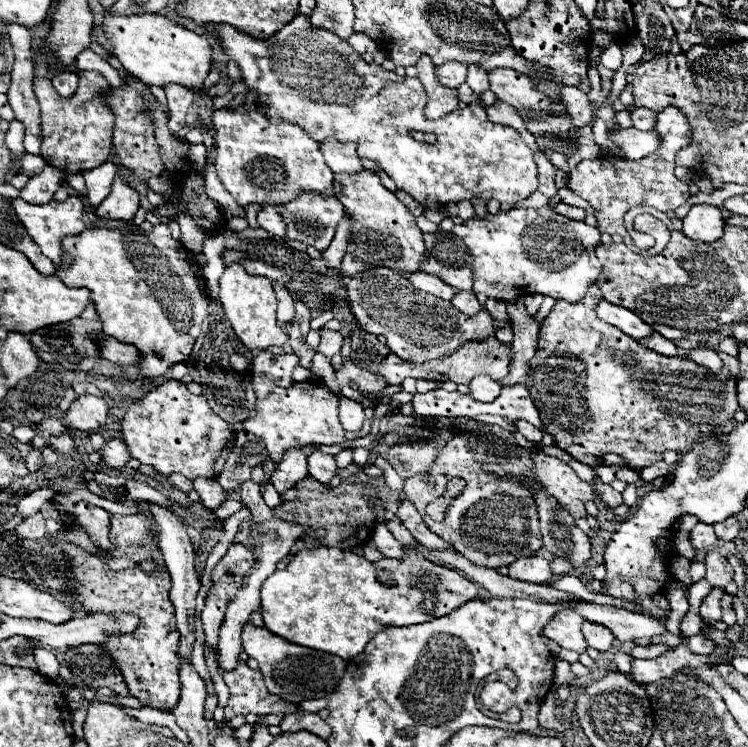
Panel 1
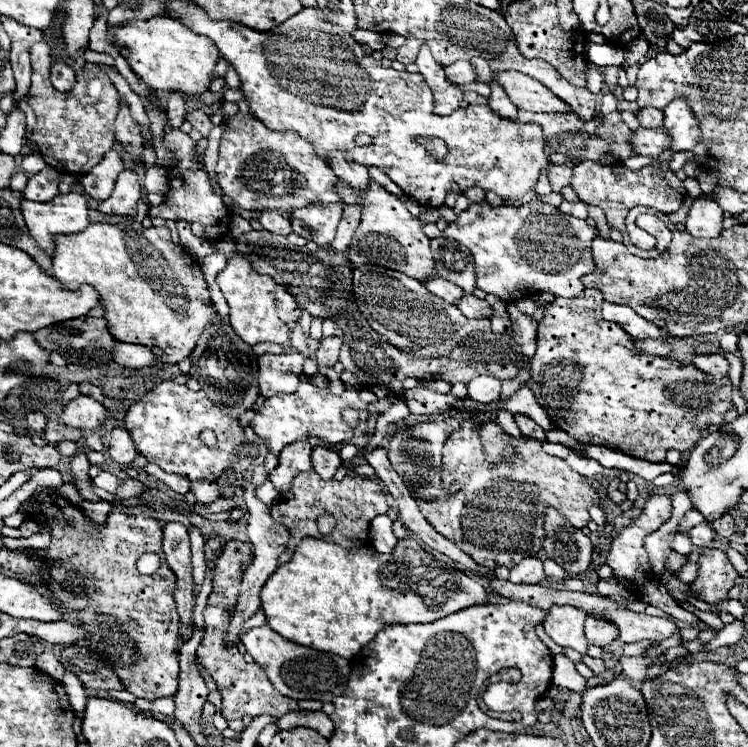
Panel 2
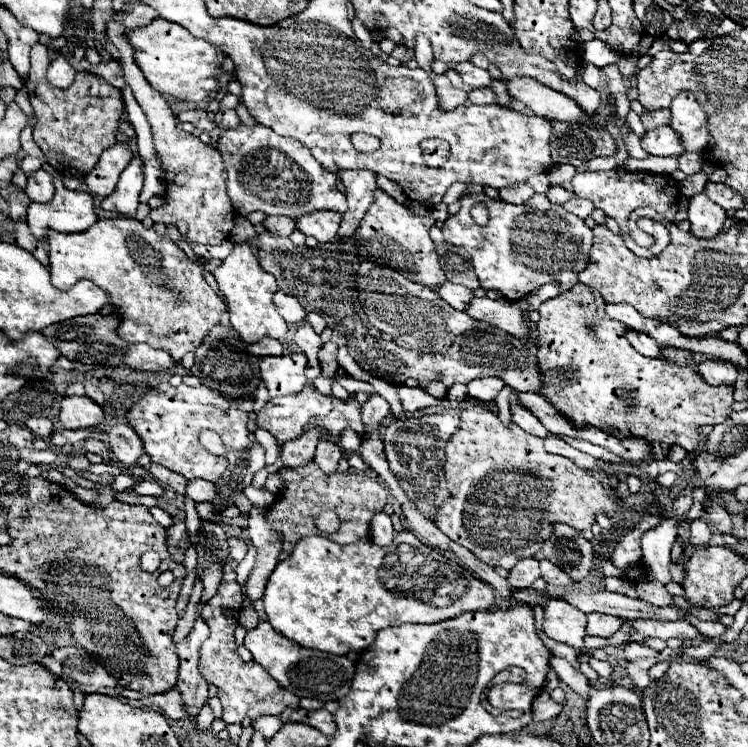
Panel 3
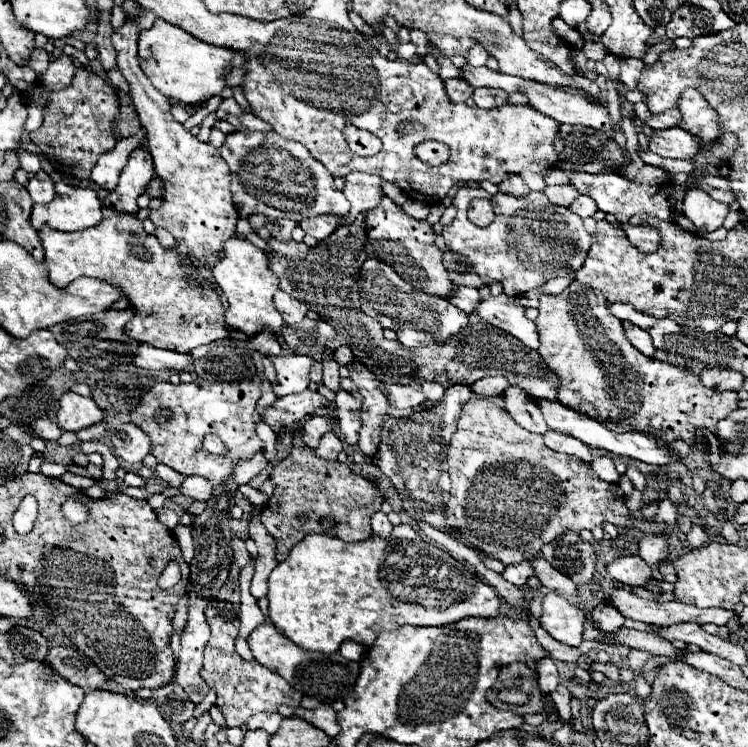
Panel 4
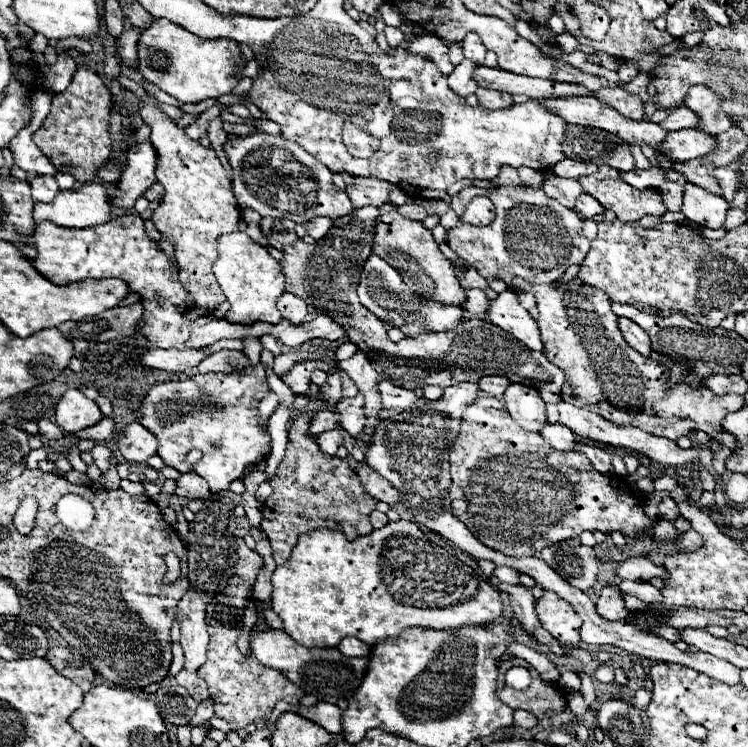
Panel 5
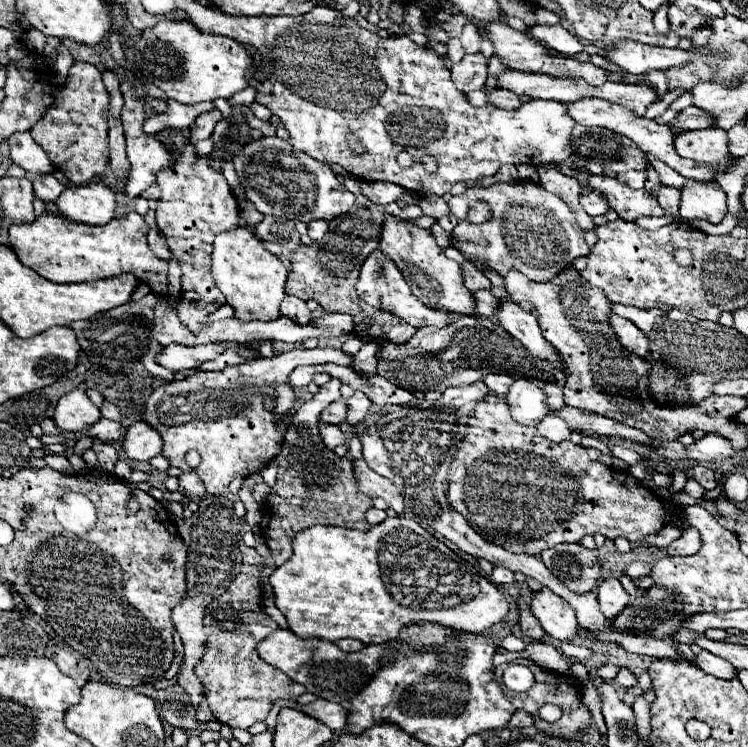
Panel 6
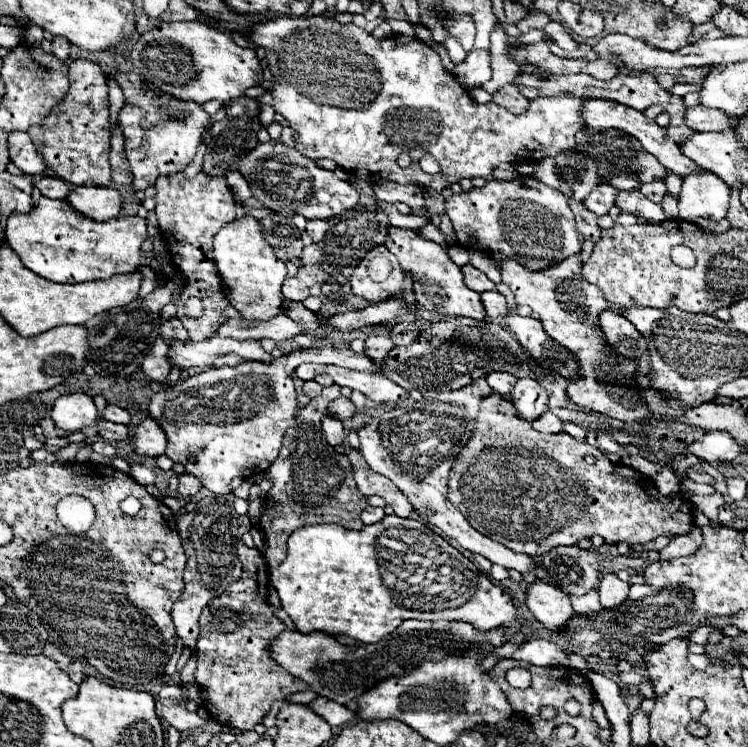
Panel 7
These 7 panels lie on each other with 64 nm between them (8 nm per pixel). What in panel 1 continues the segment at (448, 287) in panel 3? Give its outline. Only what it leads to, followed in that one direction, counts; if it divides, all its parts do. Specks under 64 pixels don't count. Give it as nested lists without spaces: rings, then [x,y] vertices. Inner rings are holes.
[[[412,272],[412,274],[408,274],[408,280],[416,290],[422,290],[426,294],[434,294],[442,300],[450,300],[452,294],[456,292],[456,290],[452,290],[452,286],[444,284],[440,278],[426,274],[426,272]]]

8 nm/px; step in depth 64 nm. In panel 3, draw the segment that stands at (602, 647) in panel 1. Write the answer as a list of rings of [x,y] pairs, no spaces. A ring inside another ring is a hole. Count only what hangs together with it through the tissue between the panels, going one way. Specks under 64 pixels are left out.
[[[588,614],[588,624],[586,624],[586,634],[588,636],[600,636],[600,638],[610,638],[614,632],[618,632],[622,626],[622,618],[616,616],[606,616],[606,614]]]

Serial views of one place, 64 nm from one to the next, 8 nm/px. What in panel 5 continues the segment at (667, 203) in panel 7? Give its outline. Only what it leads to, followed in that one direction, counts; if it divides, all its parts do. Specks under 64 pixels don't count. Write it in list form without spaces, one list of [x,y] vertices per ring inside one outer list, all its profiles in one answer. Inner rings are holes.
[[[670,186],[666,192],[662,192],[662,198],[670,212],[678,212],[682,206],[682,186]]]

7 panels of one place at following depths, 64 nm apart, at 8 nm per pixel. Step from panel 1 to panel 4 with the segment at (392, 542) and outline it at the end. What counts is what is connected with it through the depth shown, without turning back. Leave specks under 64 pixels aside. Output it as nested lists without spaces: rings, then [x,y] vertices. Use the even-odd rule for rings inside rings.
[[[376,512],[372,516],[372,532],[378,536],[378,538],[390,538],[390,532],[392,532],[392,524],[388,520],[388,516],[384,512]]]

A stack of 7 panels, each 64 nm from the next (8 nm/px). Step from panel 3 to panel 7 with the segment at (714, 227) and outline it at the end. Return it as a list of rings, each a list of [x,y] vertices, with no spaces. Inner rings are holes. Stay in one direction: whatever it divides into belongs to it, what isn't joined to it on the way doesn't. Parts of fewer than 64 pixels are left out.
[[[704,170],[704,174],[690,174],[684,178],[678,200],[682,220],[694,222],[696,218],[708,218],[718,222],[728,212],[730,188],[724,180]]]

